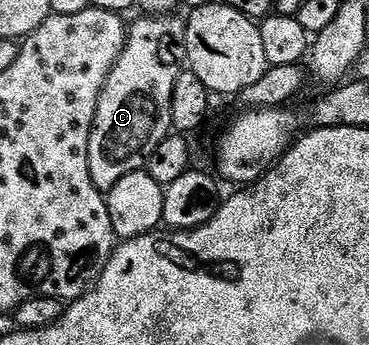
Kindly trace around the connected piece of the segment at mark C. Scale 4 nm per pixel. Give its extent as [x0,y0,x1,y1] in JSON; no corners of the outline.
[89,16,187,192]

